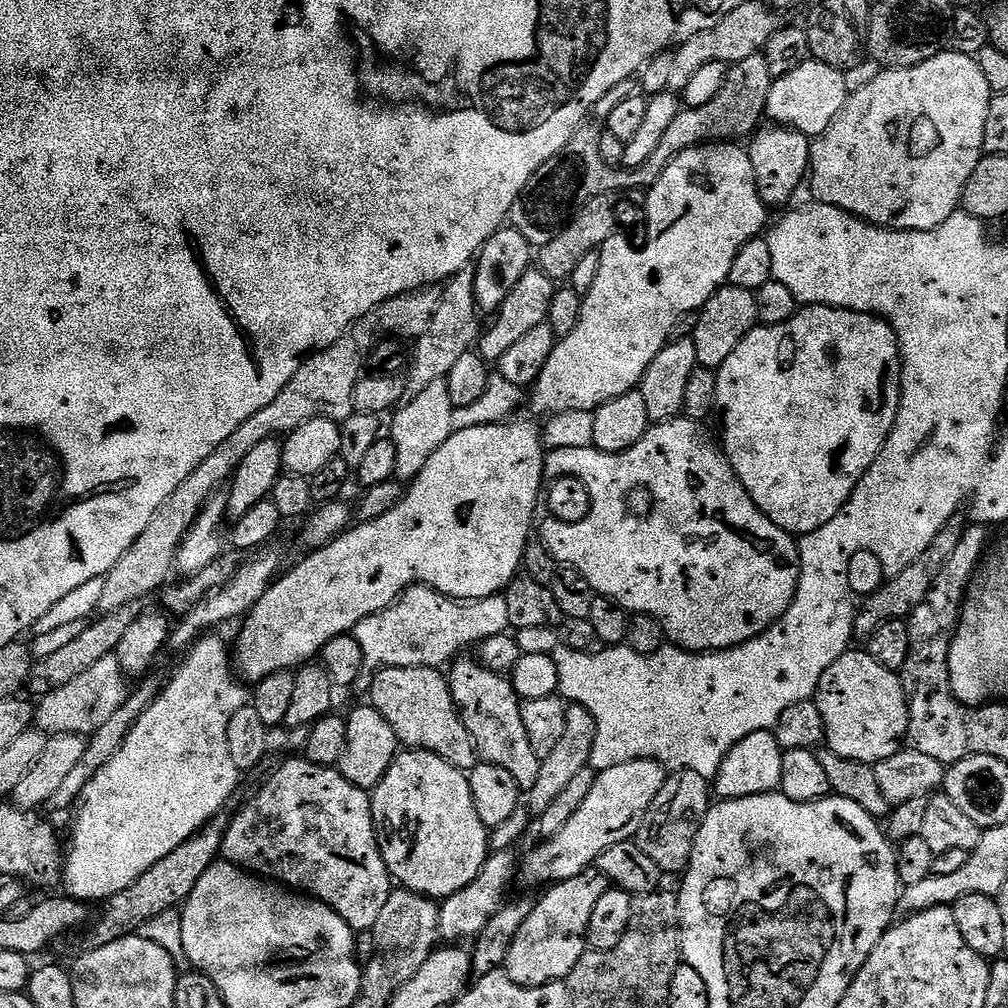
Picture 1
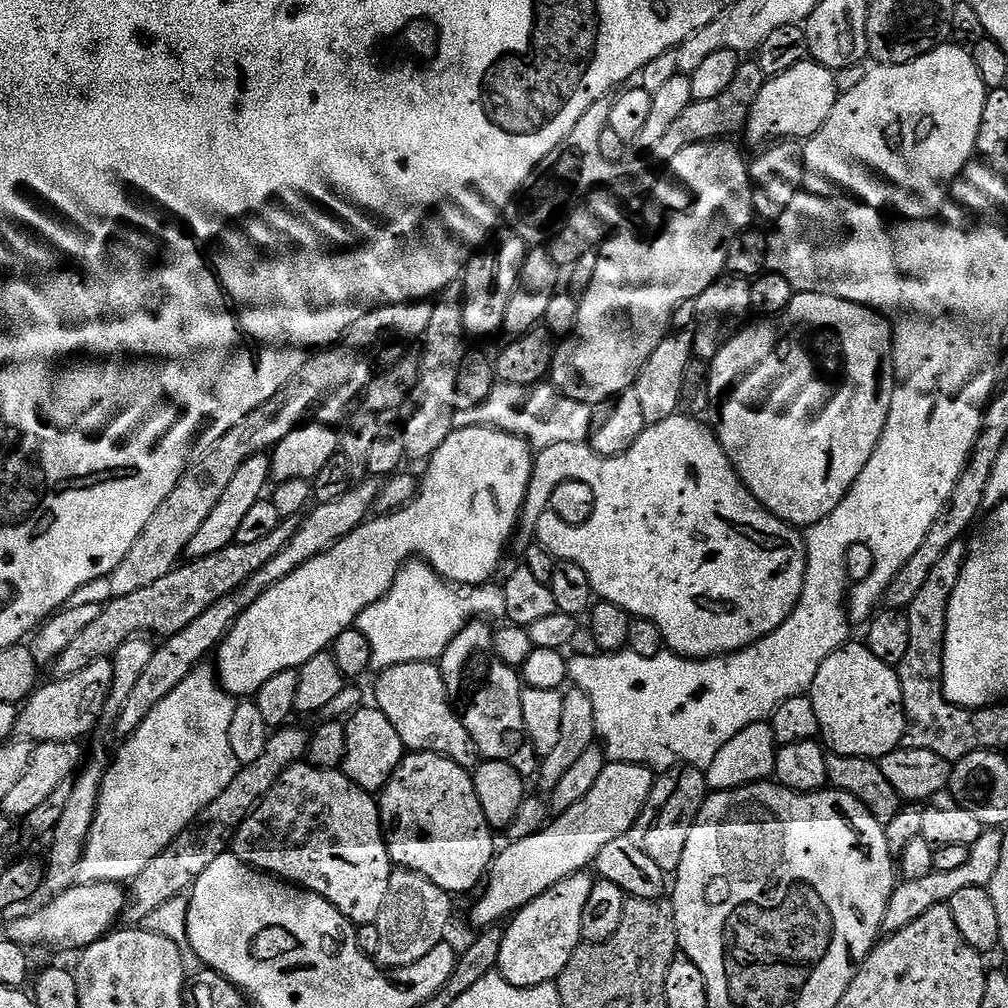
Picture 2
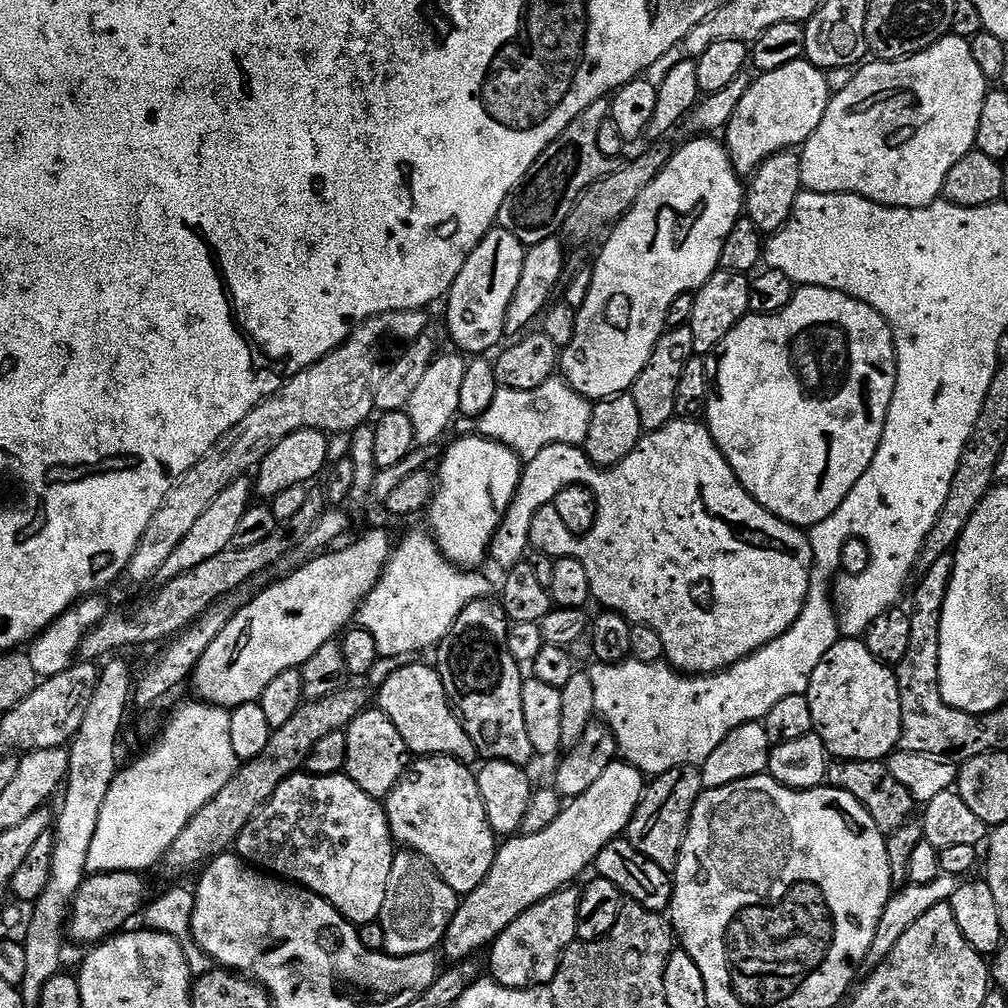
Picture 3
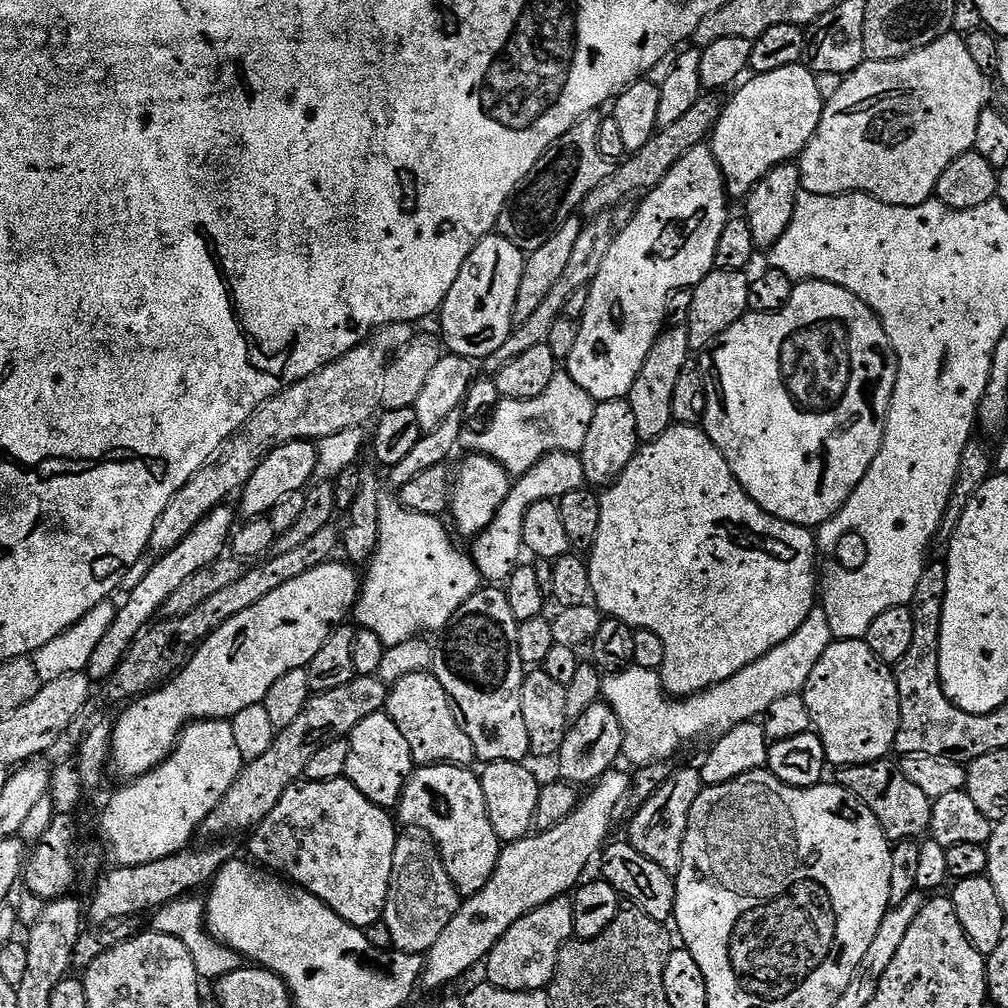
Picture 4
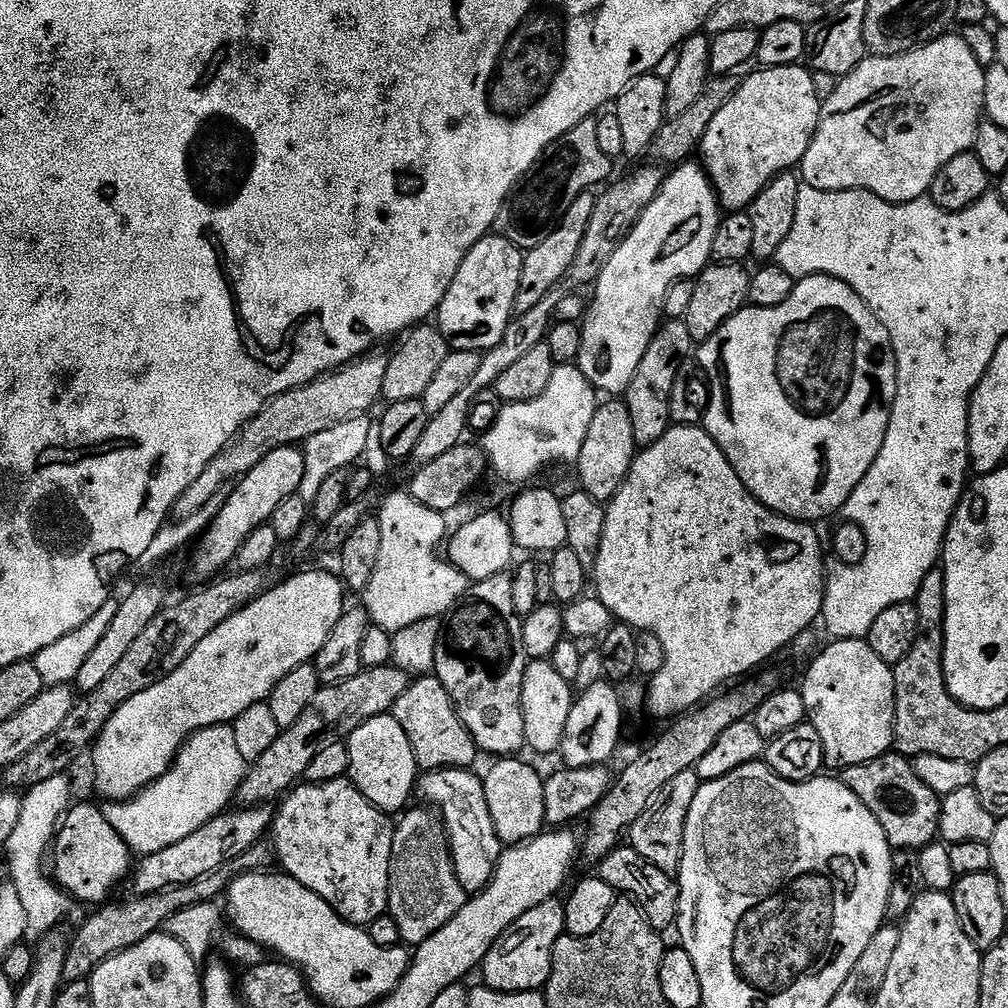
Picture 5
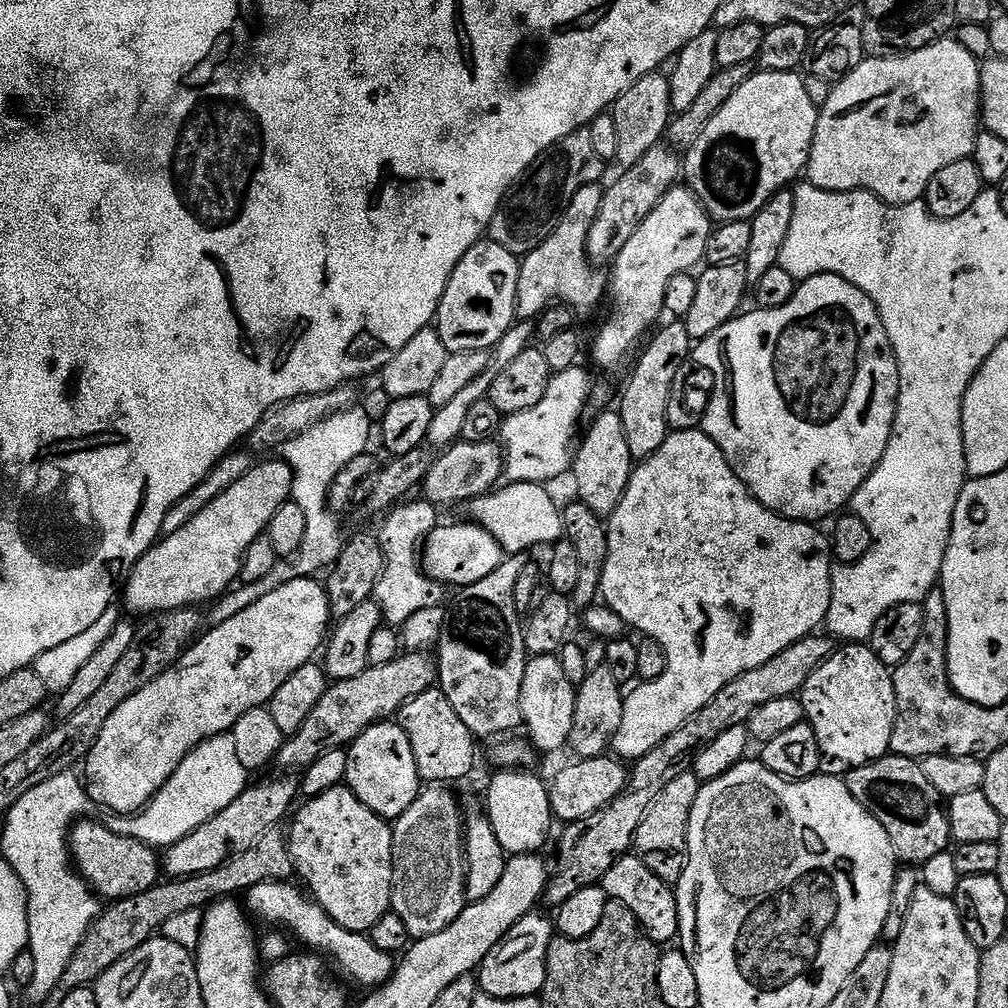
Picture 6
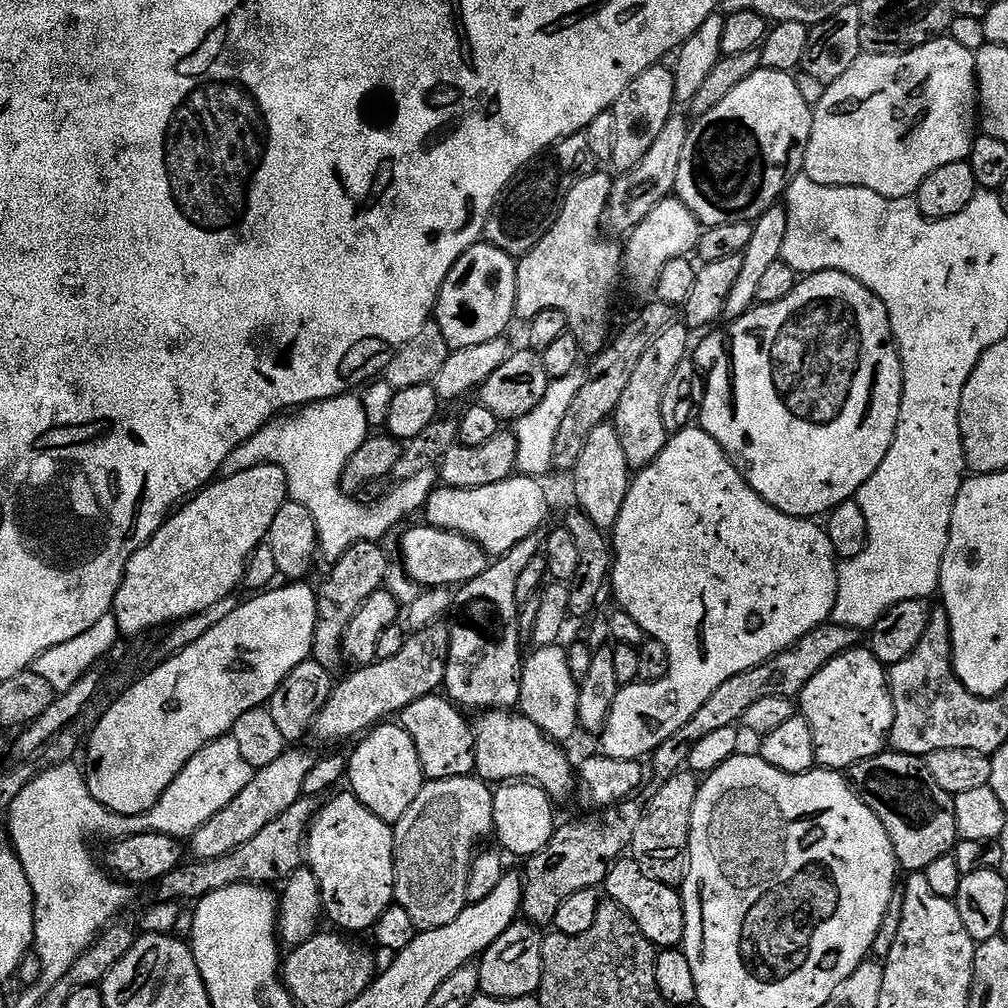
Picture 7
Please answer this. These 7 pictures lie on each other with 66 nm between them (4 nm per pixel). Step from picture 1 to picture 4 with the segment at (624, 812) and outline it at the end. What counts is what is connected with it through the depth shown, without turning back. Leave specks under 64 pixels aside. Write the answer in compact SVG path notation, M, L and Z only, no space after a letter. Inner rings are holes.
M613 770L605 774L589 791L593 792L585 800L583 797L577 803L575 810L550 830L529 834L522 840L514 840L501 847L498 866L494 870L490 882L486 882L486 886L482 886L482 890L478 890L478 894L467 897L461 903L458 914L454 914L454 918L450 918L450 926L446 926L446 930L442 930L438 942L434 942L434 946L426 953L422 977L423 987L444 988L447 984L454 983L459 976L466 975L475 964L483 965L492 952L492 947L500 941L502 934L506 934L506 930L510 930L510 926L514 926L514 922L518 922L518 918L530 914L530 910L556 899L557 896L571 893L581 883L580 875L587 870L591 860L593 863L597 859L598 853L605 847L606 841L609 839L607 836L608 831L612 828L612 819L616 816L616 804L623 805L625 803L630 787L630 776L629 773L620 771Z

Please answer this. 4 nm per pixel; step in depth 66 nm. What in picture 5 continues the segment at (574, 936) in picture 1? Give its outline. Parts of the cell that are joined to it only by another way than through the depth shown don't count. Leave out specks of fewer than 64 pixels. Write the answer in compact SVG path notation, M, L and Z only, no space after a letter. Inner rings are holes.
M553 898L526 910L509 926L508 931L494 942L482 965L483 983L496 992L535 992L543 989L550 978L554 942L565 935L564 906Z

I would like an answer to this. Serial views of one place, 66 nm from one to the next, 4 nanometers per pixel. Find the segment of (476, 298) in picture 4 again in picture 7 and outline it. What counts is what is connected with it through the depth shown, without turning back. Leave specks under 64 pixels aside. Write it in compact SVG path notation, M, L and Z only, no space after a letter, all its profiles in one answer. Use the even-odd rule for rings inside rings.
M487 242L475 244L462 254L446 278L434 313L434 323L446 329L444 337L449 349L478 346L505 335L516 310L516 265L513 257Z

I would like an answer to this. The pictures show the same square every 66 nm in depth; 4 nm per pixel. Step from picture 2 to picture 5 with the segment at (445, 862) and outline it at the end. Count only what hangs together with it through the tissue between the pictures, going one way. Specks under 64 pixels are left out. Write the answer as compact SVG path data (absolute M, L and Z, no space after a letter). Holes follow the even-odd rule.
M443 768L437 772L424 772L418 780L418 796L425 800L421 801L434 806L444 822L448 849L452 851L452 865L466 894L478 893L492 881L502 851L494 830L494 818L490 818L490 806L486 806L484 781L474 773L467 768Z

